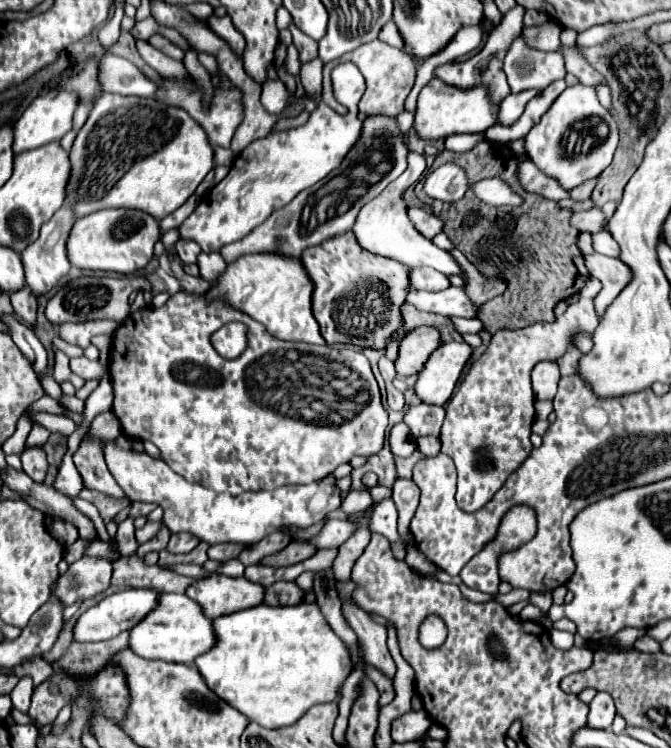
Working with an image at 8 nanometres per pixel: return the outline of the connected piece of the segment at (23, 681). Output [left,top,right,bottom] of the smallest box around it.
[10,675,34,713]

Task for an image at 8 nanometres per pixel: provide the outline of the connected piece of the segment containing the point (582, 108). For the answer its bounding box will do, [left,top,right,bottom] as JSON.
[524,83,618,191]

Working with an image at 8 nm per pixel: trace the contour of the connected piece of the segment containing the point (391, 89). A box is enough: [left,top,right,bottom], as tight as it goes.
[322,41,416,117]

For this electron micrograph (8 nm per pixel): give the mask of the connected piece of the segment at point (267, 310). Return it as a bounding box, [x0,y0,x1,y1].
[204,255,324,345]

